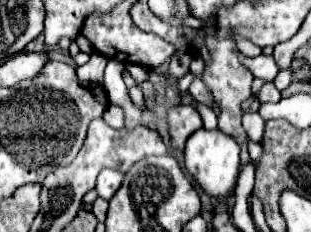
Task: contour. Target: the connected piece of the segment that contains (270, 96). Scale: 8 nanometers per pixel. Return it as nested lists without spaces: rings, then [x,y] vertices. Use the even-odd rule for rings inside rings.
[[[264,84],[264,86],[260,88],[260,92],[256,94],[256,98],[258,98],[260,102],[278,102],[282,96],[280,96],[280,92],[276,90],[274,84]]]

